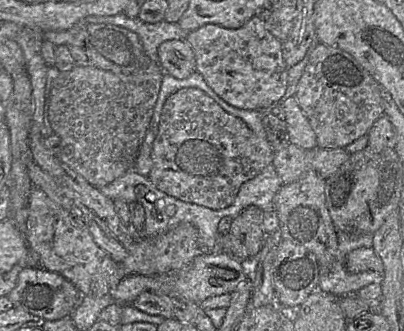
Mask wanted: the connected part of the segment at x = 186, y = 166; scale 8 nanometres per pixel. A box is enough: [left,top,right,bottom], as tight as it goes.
[148,88,275,210]

